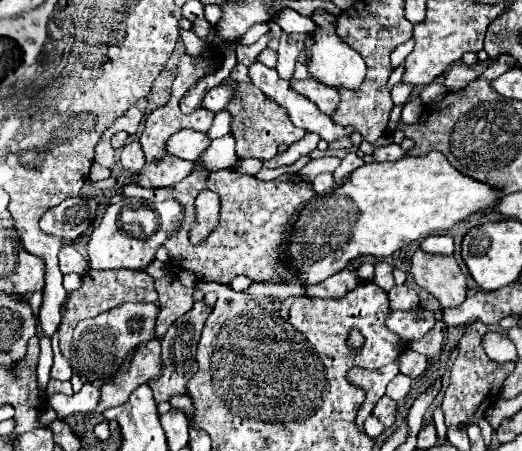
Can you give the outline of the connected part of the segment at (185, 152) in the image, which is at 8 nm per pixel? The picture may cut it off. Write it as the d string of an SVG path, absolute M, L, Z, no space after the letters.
M176 132L168 138L166 152L176 158L194 162L208 148L208 144L210 144L210 140L202 132Z

